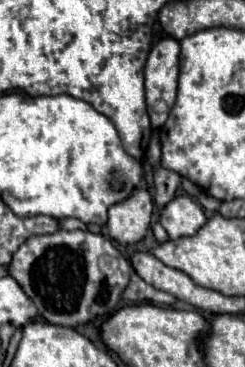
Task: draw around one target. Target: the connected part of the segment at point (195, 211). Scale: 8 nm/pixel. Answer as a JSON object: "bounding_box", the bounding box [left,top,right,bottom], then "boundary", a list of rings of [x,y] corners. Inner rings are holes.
{"bounding_box":[160,196,206,240],"boundary":[[[178,196],[162,210],[160,224],[172,240],[178,240],[182,236],[194,236],[206,224],[206,214],[198,202]]]}

